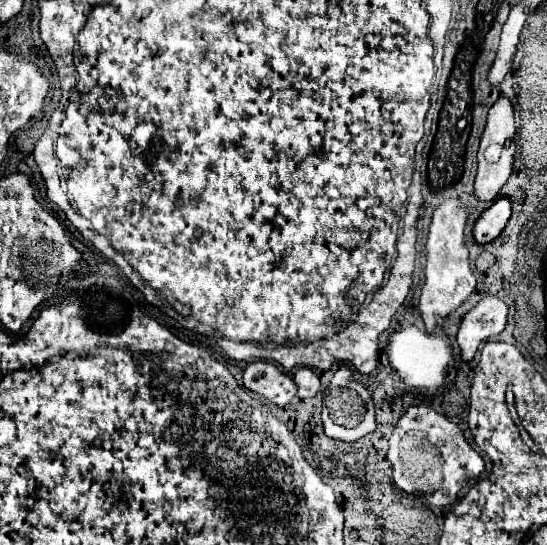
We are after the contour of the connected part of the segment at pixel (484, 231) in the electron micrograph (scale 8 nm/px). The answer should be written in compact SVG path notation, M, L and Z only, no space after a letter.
M500 197L476 221L476 225L472 229L474 241L478 245L486 245L486 243L494 241L502 233L502 229L506 227L508 219L510 219L510 201L506 197Z

